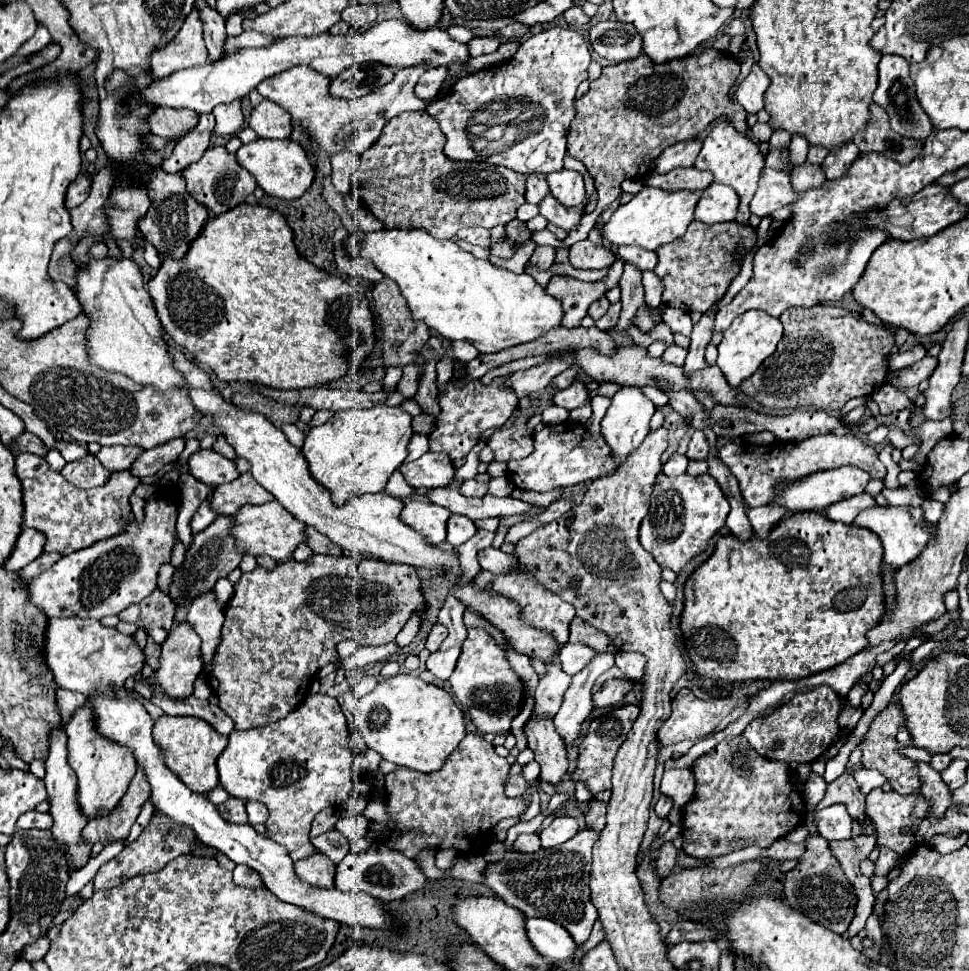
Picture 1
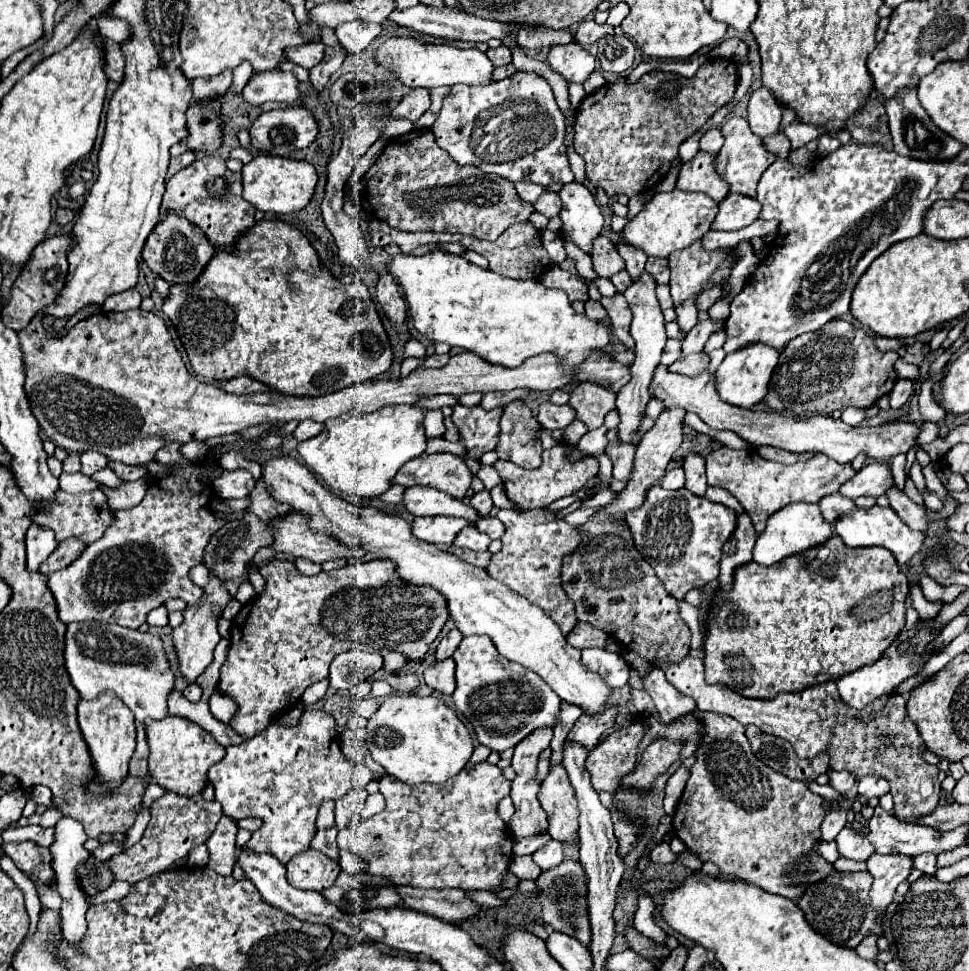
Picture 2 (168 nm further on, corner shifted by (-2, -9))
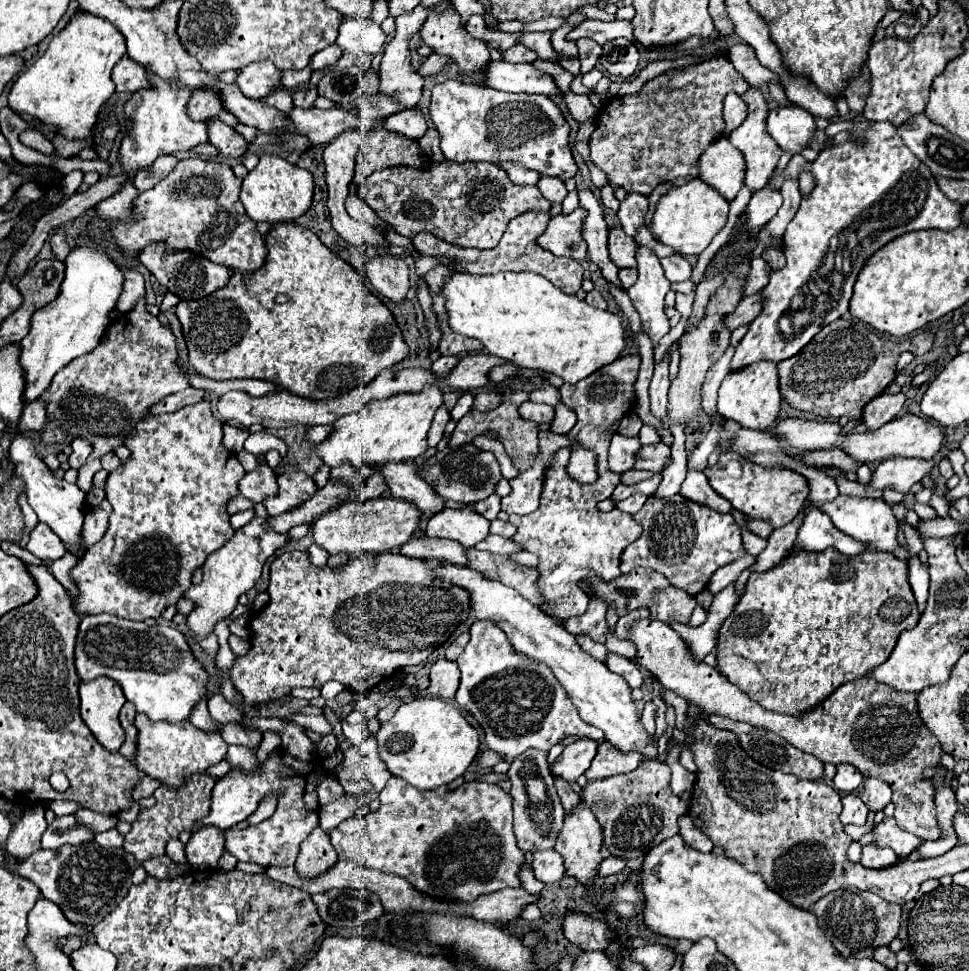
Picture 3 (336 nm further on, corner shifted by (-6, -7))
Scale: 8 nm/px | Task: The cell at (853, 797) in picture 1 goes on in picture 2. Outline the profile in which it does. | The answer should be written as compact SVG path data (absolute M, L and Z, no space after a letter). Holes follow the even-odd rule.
M829 768L827 776L829 776L829 786L835 788L839 794L849 794L855 786L855 776L849 772L837 772L837 770Z

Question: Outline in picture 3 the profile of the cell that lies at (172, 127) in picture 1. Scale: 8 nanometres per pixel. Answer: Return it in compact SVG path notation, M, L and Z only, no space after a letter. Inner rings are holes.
M207 120L209 142L221 152L223 158L241 158L249 150L249 142L221 120Z

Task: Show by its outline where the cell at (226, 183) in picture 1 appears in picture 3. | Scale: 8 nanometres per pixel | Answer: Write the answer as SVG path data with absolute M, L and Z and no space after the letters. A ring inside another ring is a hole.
M203 158L181 160L151 190L137 196L133 202L133 220L117 222L111 228L113 242L135 264L145 246L161 242L165 252L191 250L233 272L253 274L265 264L267 248L257 224L247 220L239 192L241 180L233 174L231 166Z

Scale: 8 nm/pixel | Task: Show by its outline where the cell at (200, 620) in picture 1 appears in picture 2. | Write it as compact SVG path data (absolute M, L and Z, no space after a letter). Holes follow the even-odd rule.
M175 442L159 450L155 460L161 464L181 462L185 468L175 476L151 484L139 506L117 510L115 524L101 540L89 544L71 566L49 574L47 586L63 624L105 620L109 624L139 628L149 610L159 608L167 598L181 598L187 606L201 604L203 588L193 584L187 572L201 562L211 534L225 522L213 516L209 508L211 486L199 482L199 476L205 472L203 462L191 464L183 460Z

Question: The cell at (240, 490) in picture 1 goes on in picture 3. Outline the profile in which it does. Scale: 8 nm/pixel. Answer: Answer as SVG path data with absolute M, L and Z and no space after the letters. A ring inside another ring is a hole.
M299 470L283 472L277 478L277 484L279 484L279 494L263 502L271 516L279 516L283 512L289 512L301 506L317 492L315 482L305 472L299 472Z

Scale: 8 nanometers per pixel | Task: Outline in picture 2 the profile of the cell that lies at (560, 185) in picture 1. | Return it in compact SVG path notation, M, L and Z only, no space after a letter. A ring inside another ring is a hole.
M577 182L565 184L559 196L563 202L561 236L569 242L575 242L581 250L589 252L591 242L599 236L603 228L601 208L597 206L589 188Z

